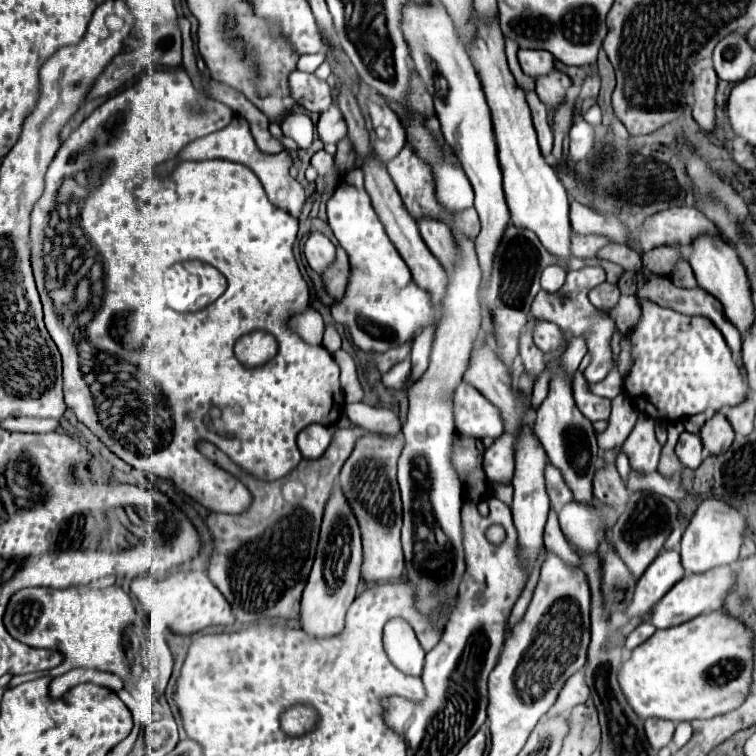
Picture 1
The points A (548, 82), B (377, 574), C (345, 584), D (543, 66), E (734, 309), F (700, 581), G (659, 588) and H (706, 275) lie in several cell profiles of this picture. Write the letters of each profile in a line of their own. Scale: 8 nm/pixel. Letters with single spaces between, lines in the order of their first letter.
A
B
C
D
E H
F
G

